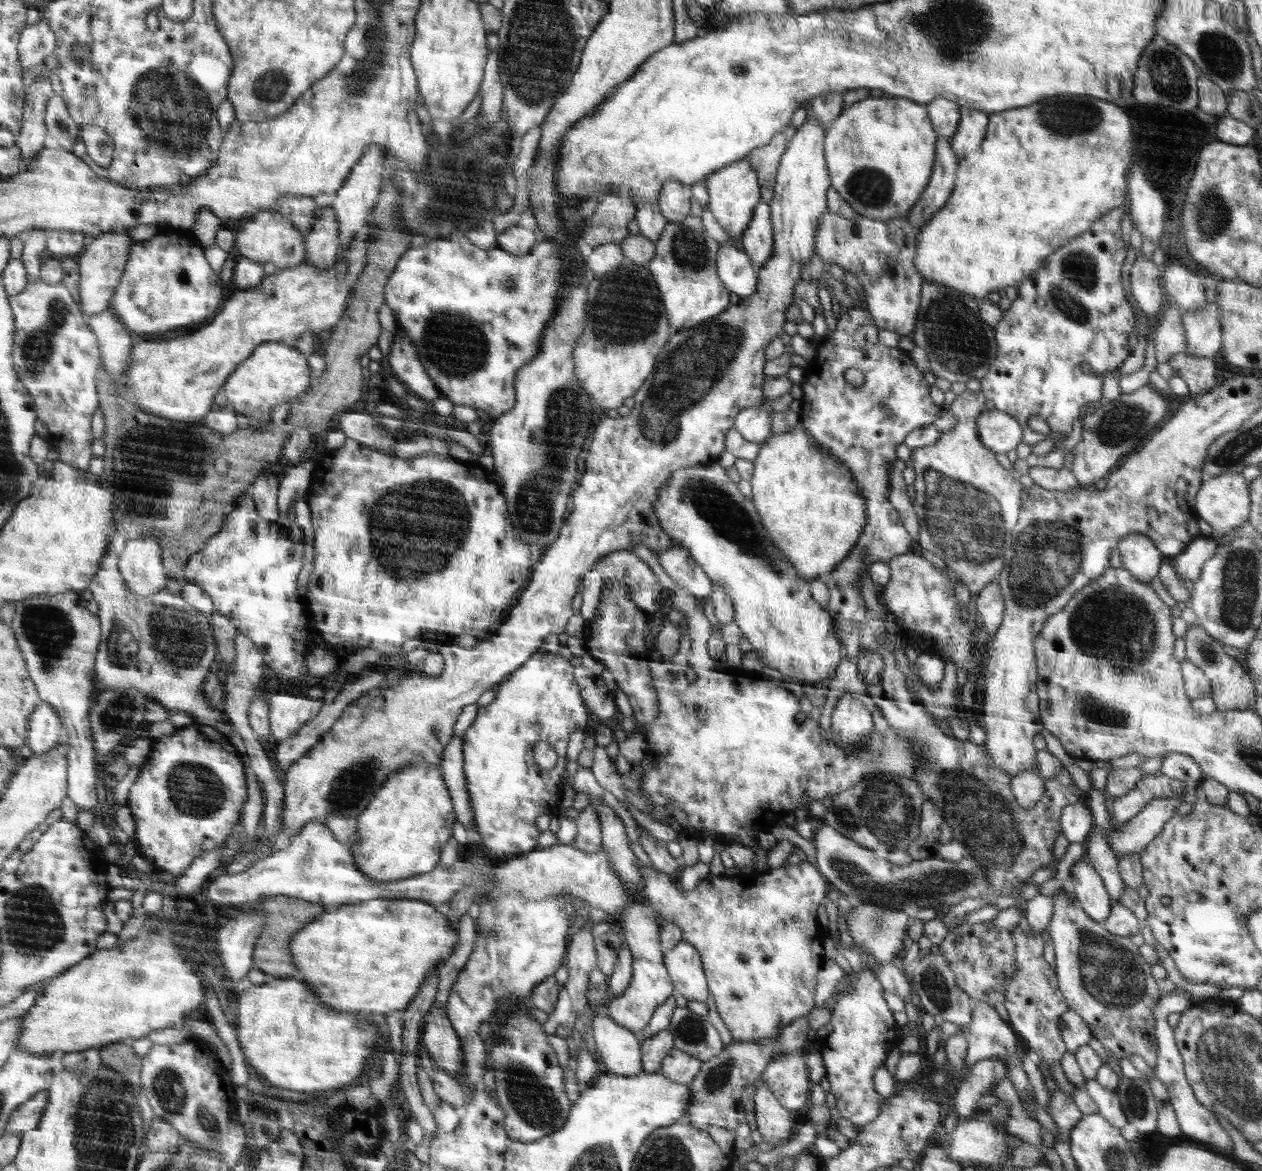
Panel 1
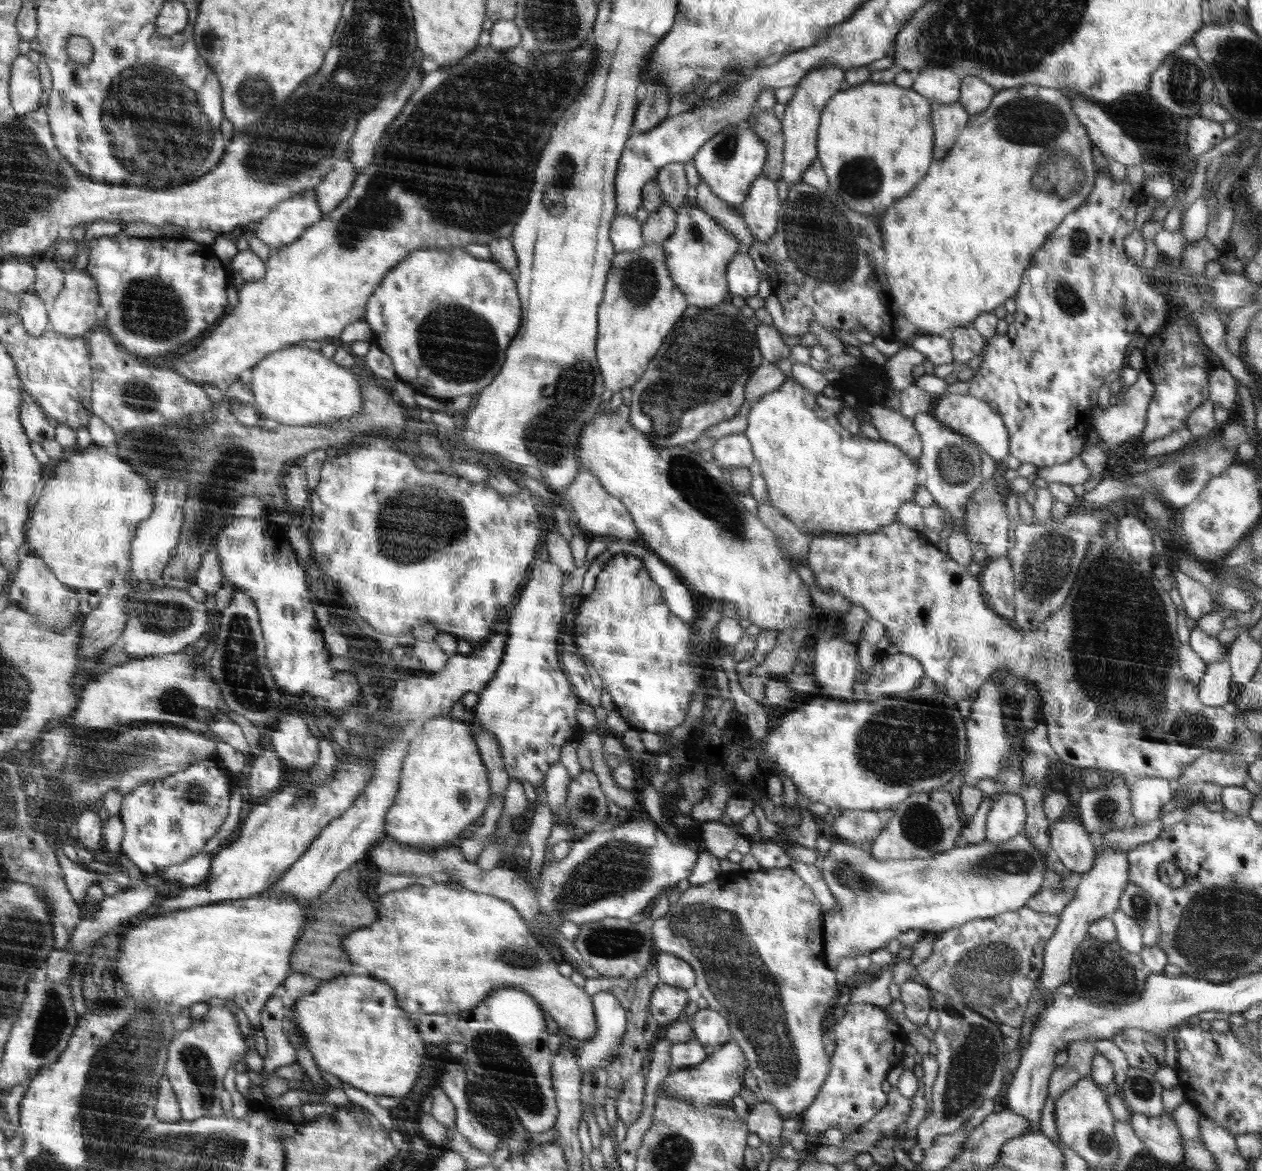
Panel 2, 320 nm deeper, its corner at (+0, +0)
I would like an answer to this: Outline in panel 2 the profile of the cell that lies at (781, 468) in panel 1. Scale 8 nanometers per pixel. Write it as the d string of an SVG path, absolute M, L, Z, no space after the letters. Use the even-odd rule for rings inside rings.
M786 379L776 390L764 393L758 402L753 403L752 409L748 416L748 429L743 432L747 439L751 442L751 447L755 456L755 460L759 462L761 473L768 487L768 496L770 504L780 509L787 517L790 517L792 522L799 524L802 532L808 534L809 538L812 535L821 535L822 533L869 533L878 531L880 527L887 527L896 521L897 512L900 506L905 502L914 500L914 492L921 483L921 466L915 463L898 445L889 443L888 441L879 439L873 440L866 436L856 435L856 440L862 446L862 454L860 458L854 456L846 456L842 452L842 436L828 424L828 416L826 412L816 404L814 393L807 390L800 383L795 382L793 379Z

